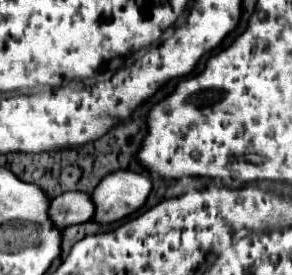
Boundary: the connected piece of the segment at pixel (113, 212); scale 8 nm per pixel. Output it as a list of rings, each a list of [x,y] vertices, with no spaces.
[[[118,170],[108,174],[92,192],[96,204],[94,218],[102,224],[116,222],[136,212],[148,198],[152,180],[132,170]]]

